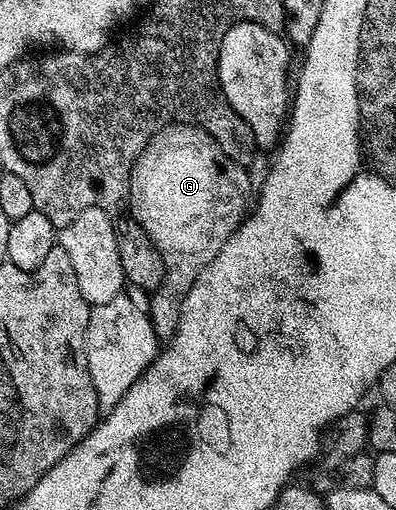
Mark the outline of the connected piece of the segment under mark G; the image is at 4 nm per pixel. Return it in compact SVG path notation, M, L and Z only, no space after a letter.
M173 122L162 126L151 135L149 144L131 169L131 192L129 195L129 214L149 236L149 240L164 255L176 254L179 258L203 258L210 260L229 236L239 227L249 210L247 197L253 194L248 167L238 166L199 126L189 122Z

